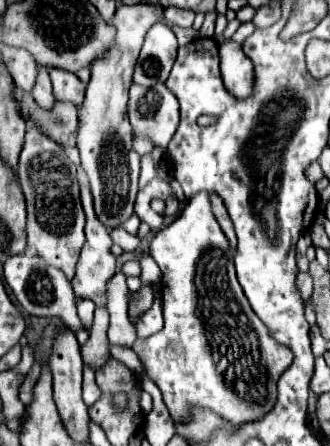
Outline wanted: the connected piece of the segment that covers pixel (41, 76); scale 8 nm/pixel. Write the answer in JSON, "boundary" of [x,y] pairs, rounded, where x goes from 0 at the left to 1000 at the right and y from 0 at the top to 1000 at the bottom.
{"boundary":[[[115,152],[115,179],[109,179],[109,197],[97,202],[97,215],[127,247],[164,242],[170,224],[164,224],[164,211],[158,211],[158,188],[152,188],[152,170],[145,170],[139,152]]]}

